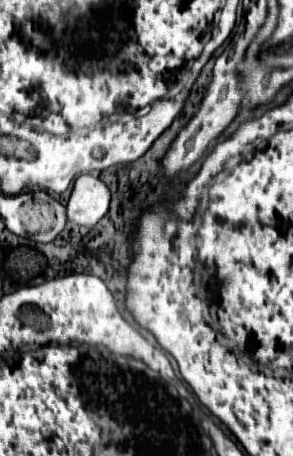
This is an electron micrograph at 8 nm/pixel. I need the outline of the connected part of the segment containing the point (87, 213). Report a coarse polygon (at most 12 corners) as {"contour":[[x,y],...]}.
{"contour":[[90,174],[76,180],[66,218],[92,228],[108,212],[110,190]]}

